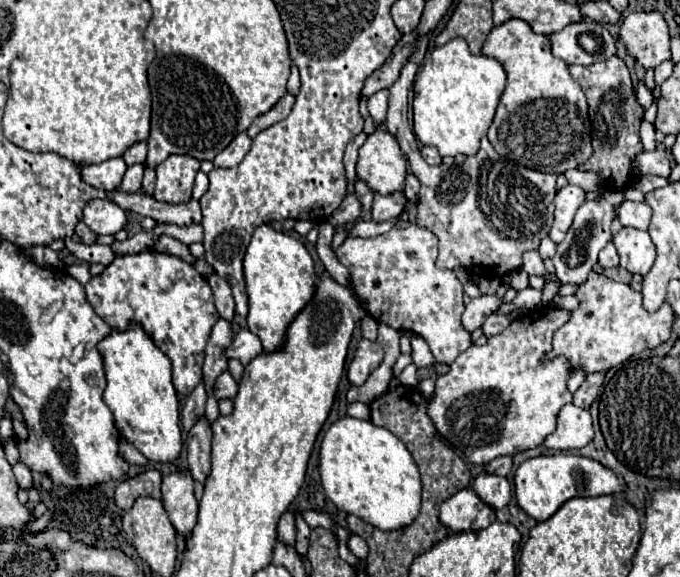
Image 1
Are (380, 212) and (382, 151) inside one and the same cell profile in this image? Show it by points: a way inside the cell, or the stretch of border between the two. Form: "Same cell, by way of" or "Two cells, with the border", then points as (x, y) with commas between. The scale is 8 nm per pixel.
Two cells, with the border (375, 194), (391, 195), (392, 193), (397, 193), (398, 191), (403, 192)

